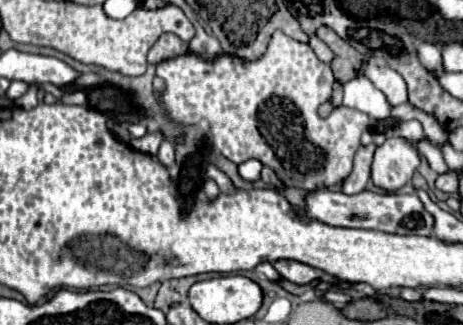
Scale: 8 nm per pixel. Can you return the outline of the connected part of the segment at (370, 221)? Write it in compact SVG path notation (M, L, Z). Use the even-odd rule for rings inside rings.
M317 189L305 197L305 213L311 219L317 219L333 227L357 227L357 229L377 229L397 235L433 235L433 217L423 209L423 203L417 195L403 193L375 193L361 191L347 195L341 191Z

